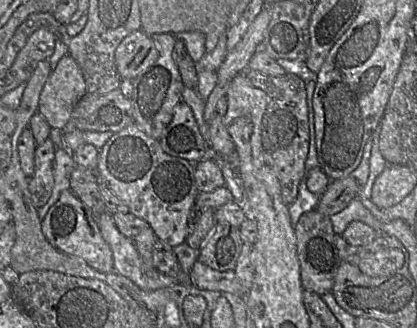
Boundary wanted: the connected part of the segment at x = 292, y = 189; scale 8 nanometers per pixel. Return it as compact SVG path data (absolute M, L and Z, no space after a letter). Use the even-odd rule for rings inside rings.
M248 70L247 78L257 88L269 96L269 102L262 121L262 146L265 161L279 181L281 195L287 205L292 204L299 193L304 179L306 161L311 146L315 144L313 118L307 101L306 81L297 75L270 76L259 71Z

